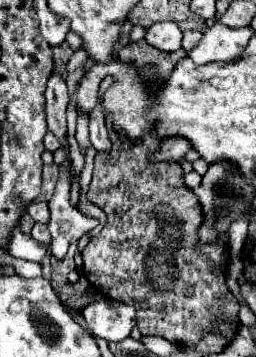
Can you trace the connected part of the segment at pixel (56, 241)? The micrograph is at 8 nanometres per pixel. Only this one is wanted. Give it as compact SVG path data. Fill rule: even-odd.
M67 157L59 165L55 195L49 201L51 221L47 223L47 229L51 233L51 255L59 261L65 257L73 241L77 241L83 233L91 231L97 225L97 219L87 219L71 205L69 189L71 189L71 159Z

